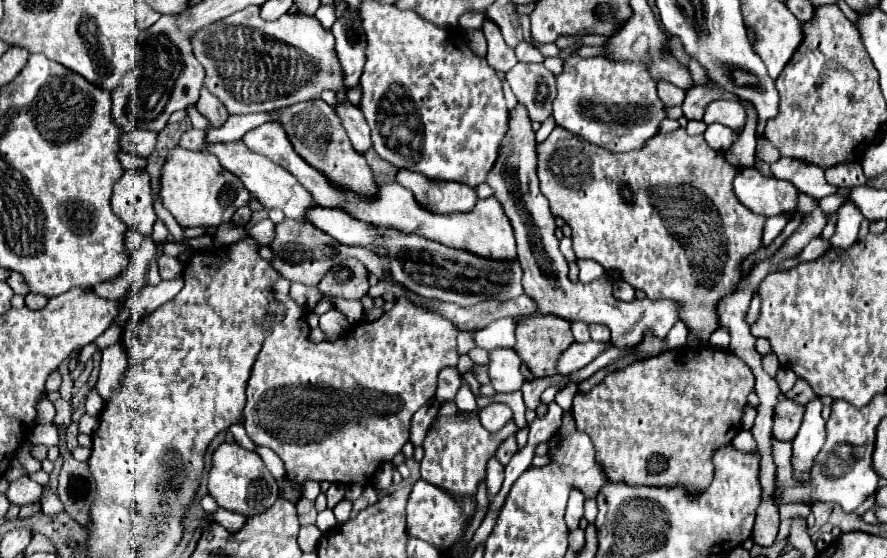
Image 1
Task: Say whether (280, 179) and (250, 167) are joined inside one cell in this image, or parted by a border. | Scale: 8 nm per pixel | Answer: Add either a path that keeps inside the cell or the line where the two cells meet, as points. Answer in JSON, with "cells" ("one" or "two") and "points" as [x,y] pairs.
{"cells":"one","points":[[265,173]]}

